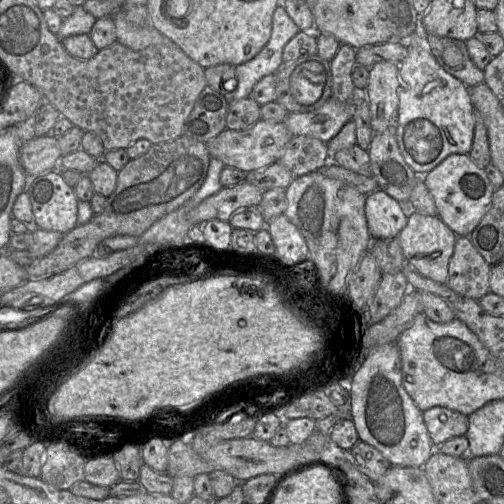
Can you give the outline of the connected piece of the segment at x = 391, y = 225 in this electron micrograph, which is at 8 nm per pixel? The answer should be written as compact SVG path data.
M380 189L366 195L365 215L371 239L397 237L407 224L410 209Z

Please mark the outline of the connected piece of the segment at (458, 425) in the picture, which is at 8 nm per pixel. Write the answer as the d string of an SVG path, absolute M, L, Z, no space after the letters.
M441 406L424 411L423 420L436 447L451 438L465 436L469 426L468 416Z

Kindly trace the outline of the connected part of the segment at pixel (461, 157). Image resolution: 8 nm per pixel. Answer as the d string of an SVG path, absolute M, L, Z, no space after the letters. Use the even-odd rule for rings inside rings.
M451 154L425 174L423 182L433 198L437 216L457 235L468 236L489 208L494 187L468 154Z

